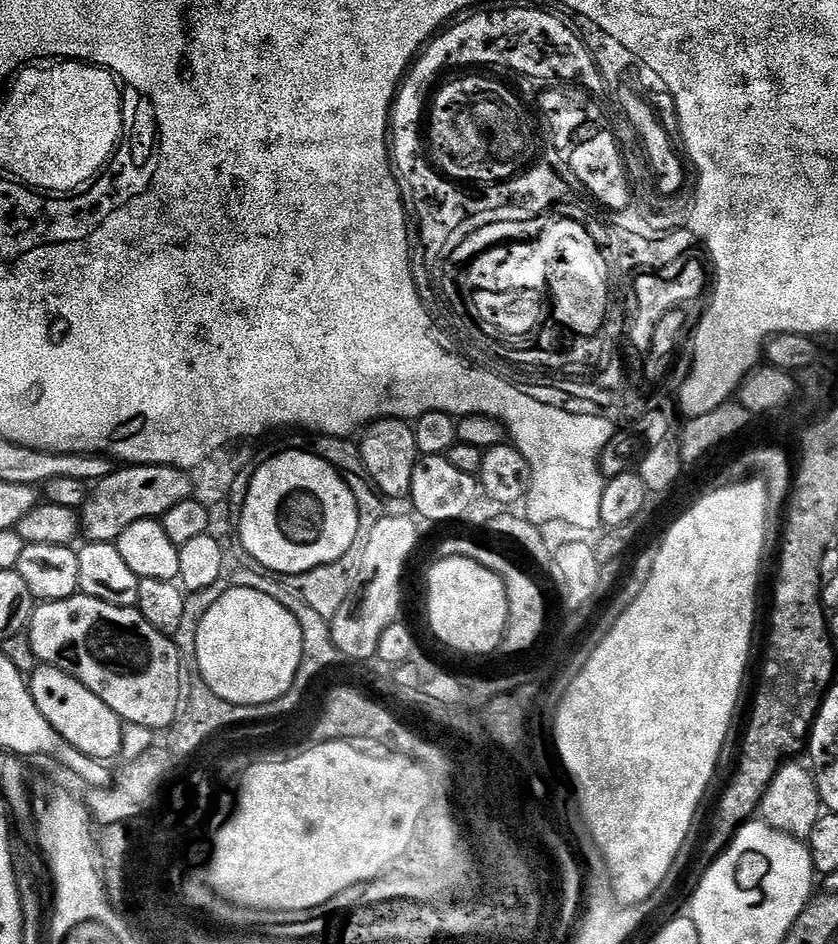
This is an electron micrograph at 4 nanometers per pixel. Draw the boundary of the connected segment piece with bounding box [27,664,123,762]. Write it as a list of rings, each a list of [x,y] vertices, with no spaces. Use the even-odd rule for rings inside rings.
[[[40,664],[33,670],[32,676],[30,672],[27,681],[38,710],[42,710],[42,718],[46,718],[46,722],[50,722],[50,726],[58,730],[60,737],[70,742],[70,746],[77,748],[83,756],[94,756],[105,762],[111,761],[111,756],[116,758],[121,755],[123,729],[120,717],[81,680],[52,668],[49,664]]]

